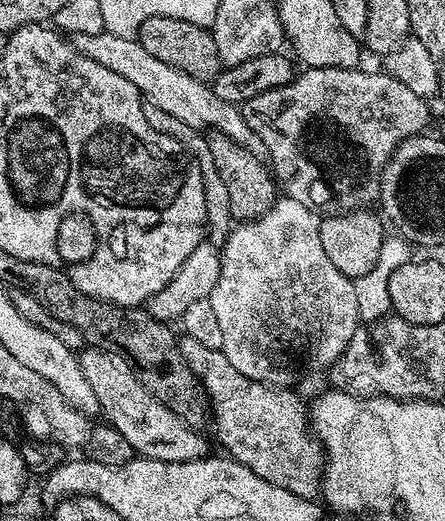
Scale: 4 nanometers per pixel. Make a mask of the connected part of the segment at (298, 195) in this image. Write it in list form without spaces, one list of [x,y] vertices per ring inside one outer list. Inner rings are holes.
[[[361,66],[355,68],[305,68],[302,71],[302,76],[301,73],[294,75],[292,82],[287,86],[267,90],[263,94],[253,96],[243,105],[243,115],[247,126],[251,126],[253,133],[261,139],[264,155],[269,155],[267,160],[271,165],[271,171],[280,191],[286,196],[295,198],[295,202],[303,202],[303,206],[312,208],[318,214],[356,212],[376,205],[381,195],[381,175],[385,169],[385,164],[391,158],[391,154],[407,138],[420,136],[428,129],[425,127],[429,124],[429,108],[427,106],[429,104],[424,99],[417,97],[414,91],[407,89],[399,82],[399,79],[389,76],[384,70],[364,72],[363,69],[364,67]]]

